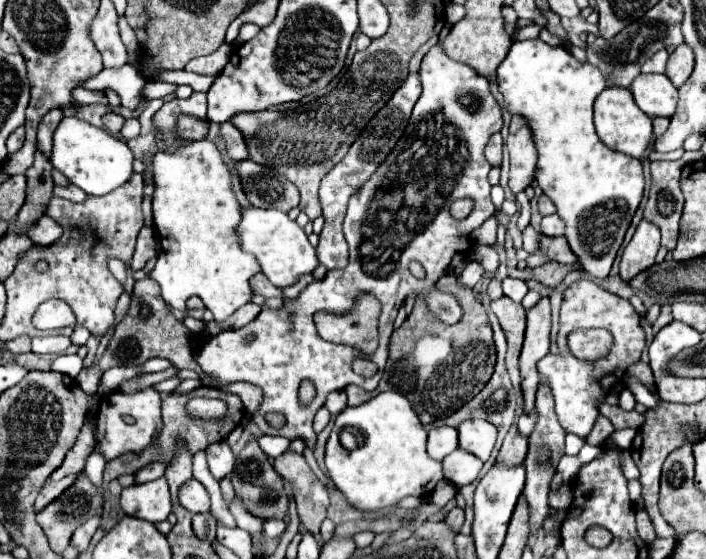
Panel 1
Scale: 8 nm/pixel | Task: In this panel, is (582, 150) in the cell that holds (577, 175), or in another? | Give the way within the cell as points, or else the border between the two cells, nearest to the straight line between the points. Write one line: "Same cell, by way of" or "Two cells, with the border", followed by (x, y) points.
Same cell, by way of (580, 163)

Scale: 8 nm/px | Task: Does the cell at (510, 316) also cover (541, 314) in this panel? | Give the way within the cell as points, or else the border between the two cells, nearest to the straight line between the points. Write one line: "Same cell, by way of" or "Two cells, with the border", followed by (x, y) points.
Two cells, with the border (522, 395), (520, 389), (520, 374), (518, 369), (518, 361), (522, 350), (522, 345), (524, 342), (524, 335), (526, 332), (526, 311)

